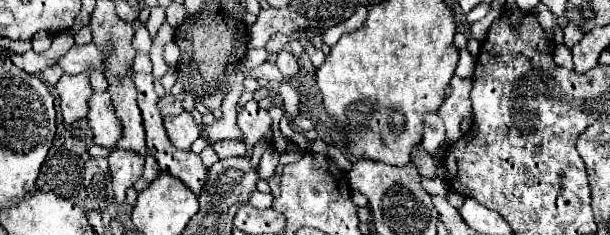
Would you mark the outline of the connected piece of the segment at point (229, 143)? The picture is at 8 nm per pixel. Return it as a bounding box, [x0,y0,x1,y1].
[210,140,247,160]

